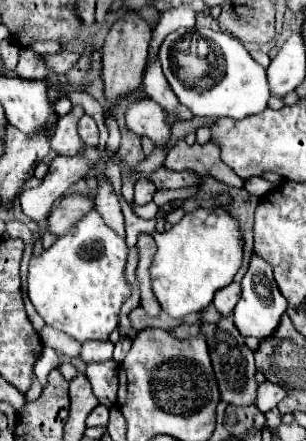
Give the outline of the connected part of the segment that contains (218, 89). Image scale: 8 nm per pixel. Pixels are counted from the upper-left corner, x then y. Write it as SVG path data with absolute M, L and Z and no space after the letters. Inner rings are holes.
M177 29L173 31L169 37L163 41L159 58L163 73L169 79L169 85L173 89L173 93L177 95L177 99L193 113L193 115L201 115L201 117L231 117L231 119L245 119L253 113L261 113L267 107L267 101L271 97L269 93L269 83L267 83L267 73L265 69L249 55L249 51L243 47L241 41L237 41L235 37L231 37L229 33L223 31L211 31L211 29L195 29L205 41L209 41L211 45L215 45L215 49L219 49L221 57L223 57L223 73L219 71L219 83L215 83L211 89L197 89L193 83L185 83L181 81L175 73L173 73L171 49L175 51L183 41L183 37L187 37L187 29Z

